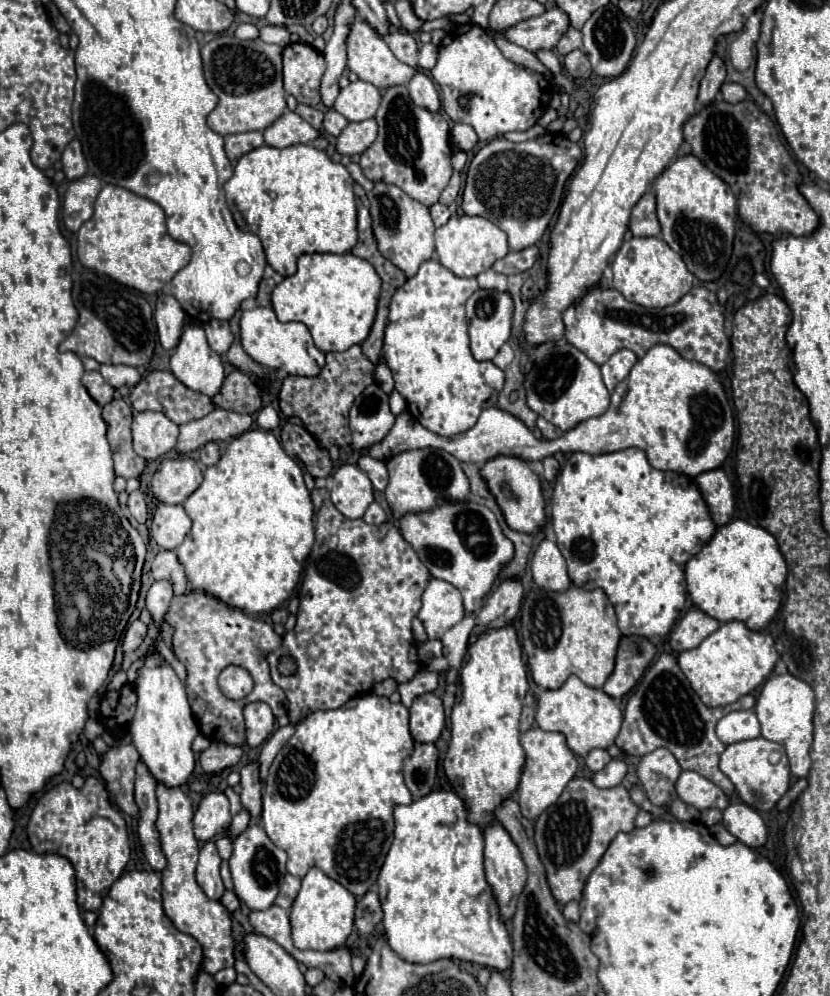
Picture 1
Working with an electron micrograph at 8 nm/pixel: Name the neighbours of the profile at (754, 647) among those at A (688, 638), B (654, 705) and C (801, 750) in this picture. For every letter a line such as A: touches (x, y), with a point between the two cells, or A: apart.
A: touches (700, 642)
B: touches (698, 694)
C: touches (764, 682)

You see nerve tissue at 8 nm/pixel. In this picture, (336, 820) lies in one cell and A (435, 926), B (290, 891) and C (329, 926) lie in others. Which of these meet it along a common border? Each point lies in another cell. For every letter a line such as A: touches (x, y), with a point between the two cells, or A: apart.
A: touches (392, 838)
B: touches (294, 875)
C: touches (332, 879)

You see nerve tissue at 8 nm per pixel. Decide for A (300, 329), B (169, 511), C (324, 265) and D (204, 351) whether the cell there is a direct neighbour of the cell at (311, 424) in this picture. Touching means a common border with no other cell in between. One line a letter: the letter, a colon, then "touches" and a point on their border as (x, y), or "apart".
A: touches (309, 376)
B: apart
C: touches (344, 350)
D: apart

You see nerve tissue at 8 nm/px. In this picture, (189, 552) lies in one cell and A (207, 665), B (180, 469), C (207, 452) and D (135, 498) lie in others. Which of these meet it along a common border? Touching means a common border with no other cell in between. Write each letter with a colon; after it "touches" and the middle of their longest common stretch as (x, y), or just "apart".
A: touches (224, 601)
B: touches (196, 488)
C: touches (216, 462)
D: apart

